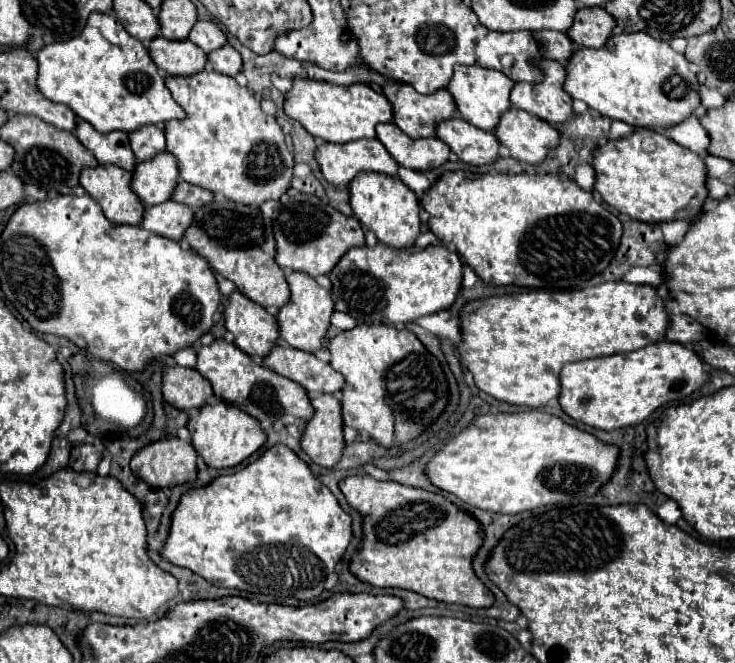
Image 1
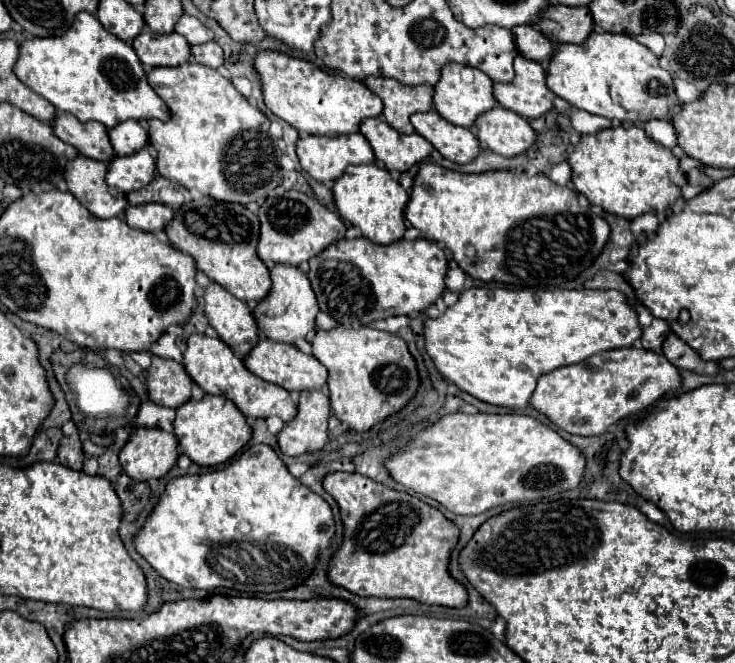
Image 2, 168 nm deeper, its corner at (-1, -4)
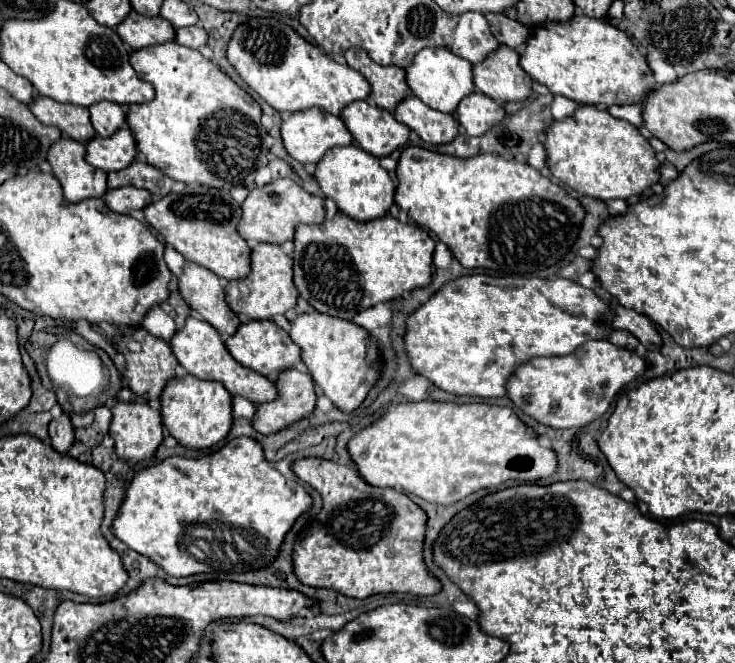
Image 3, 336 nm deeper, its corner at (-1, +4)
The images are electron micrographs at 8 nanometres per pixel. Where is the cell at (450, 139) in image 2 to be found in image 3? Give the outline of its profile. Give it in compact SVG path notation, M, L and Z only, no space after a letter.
M415 95L405 97L397 107L395 107L395 119L415 131L425 143L441 145L449 143L457 135L457 119L451 113L441 113L435 111L427 105L421 103Z

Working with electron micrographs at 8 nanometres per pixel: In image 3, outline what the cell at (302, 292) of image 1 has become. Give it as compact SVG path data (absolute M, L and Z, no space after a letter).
M259 243L251 247L251 273L245 279L229 281L229 289L225 287L225 301L231 311L237 315L245 313L249 319L271 319L273 315L285 315L295 309L297 291L293 285L291 257L281 251L279 245Z

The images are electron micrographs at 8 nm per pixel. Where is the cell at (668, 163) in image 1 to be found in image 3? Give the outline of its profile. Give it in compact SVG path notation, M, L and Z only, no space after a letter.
M581 105L573 115L551 121L543 147L547 151L547 167L555 179L581 195L601 201L637 199L659 181L657 167L661 163L655 159L657 153L641 131L595 105Z

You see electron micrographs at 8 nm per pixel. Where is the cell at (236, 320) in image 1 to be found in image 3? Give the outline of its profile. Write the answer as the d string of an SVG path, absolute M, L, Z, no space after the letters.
M187 261L179 275L179 293L193 311L219 331L221 339L227 339L237 331L239 319L233 311L229 311L223 299L221 279L215 273Z

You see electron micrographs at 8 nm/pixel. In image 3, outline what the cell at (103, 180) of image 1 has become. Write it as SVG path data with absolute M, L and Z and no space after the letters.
M61 137L47 151L47 161L53 175L63 187L63 195L71 203L79 203L89 197L103 197L107 191L107 173L91 167L85 159L85 145Z

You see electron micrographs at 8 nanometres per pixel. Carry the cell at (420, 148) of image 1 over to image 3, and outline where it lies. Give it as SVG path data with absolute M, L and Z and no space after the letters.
M355 101L341 109L339 119L349 129L353 141L375 157L385 157L407 143L409 129L393 119L385 109L369 101Z

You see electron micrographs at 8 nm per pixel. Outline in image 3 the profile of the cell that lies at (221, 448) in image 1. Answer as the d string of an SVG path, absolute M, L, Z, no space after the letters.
M193 375L173 377L161 393L161 417L169 435L189 449L207 449L219 443L231 429L231 395L219 381L203 381Z

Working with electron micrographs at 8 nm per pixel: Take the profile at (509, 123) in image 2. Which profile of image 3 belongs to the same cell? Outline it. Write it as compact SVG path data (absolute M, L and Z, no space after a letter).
M479 91L463 97L455 109L455 117L457 117L459 125L471 137L483 135L483 131L487 131L487 127L501 123L503 115L505 115L503 107Z

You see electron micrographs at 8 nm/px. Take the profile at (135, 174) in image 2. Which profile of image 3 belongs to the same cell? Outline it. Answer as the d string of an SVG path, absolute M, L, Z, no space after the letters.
M127 127L117 129L111 137L95 135L93 139L87 141L85 149L87 149L85 153L87 163L105 173L129 167L137 155L135 139Z

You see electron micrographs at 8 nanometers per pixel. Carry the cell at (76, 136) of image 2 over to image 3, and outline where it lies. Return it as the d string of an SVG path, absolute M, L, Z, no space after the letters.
M37 95L33 103L29 105L29 109L41 123L57 127L63 135L75 141L87 143L95 135L91 121L89 121L89 111L85 107L71 105L71 103L59 103L43 95Z

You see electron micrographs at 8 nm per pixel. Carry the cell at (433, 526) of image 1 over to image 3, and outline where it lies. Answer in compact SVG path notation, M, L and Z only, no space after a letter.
M297 459L293 461L293 471L323 499L323 507L313 517L313 525L301 531L299 543L293 547L293 573L303 585L333 589L355 599L365 599L377 593L435 595L441 591L439 581L427 573L423 563L423 533L427 517L405 493L389 487L371 487L359 479L353 467L329 459Z

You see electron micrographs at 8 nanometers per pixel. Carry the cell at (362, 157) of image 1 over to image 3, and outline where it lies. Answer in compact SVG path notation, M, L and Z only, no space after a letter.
M311 107L307 111L291 113L289 117L285 115L279 131L281 131L283 147L299 163L317 163L325 155L327 149L337 147L337 145L351 145L353 143L347 127L343 127L343 123L335 115L329 115L327 111L321 111L317 107Z

